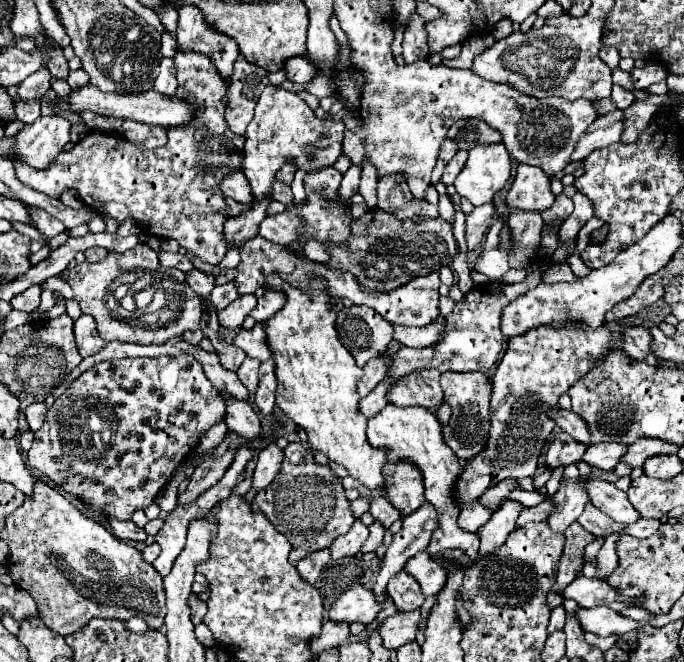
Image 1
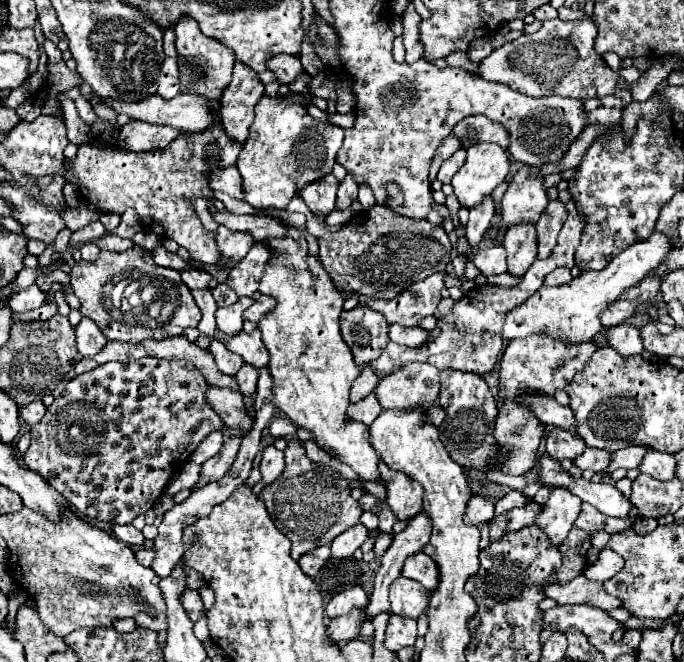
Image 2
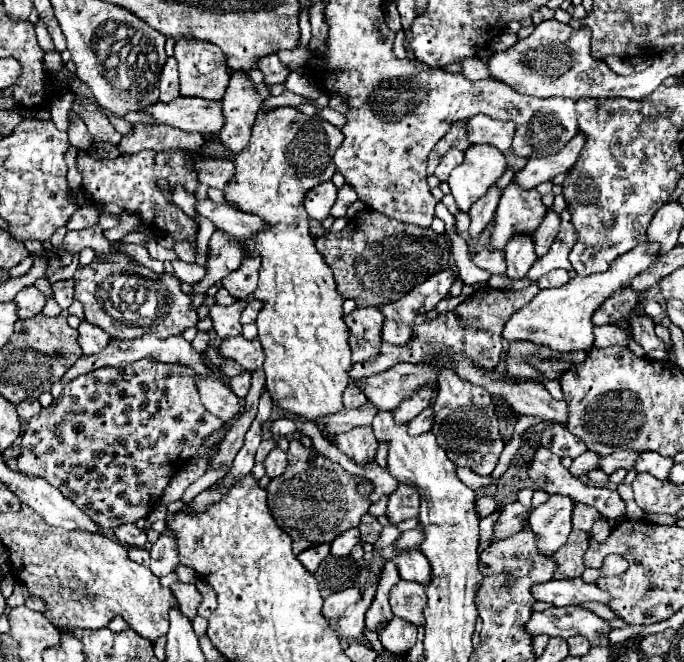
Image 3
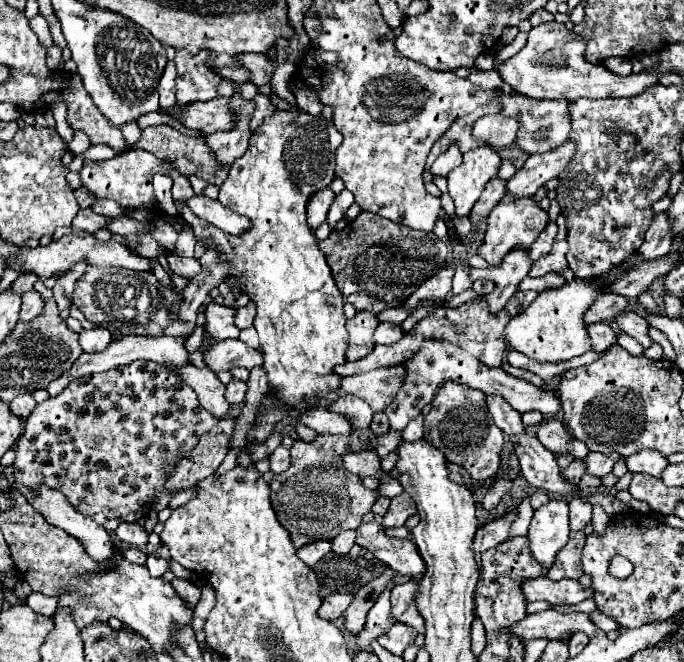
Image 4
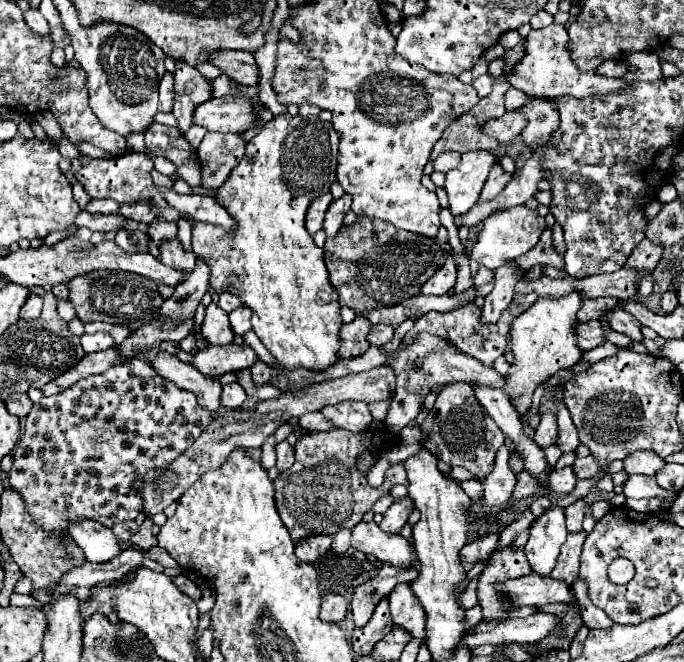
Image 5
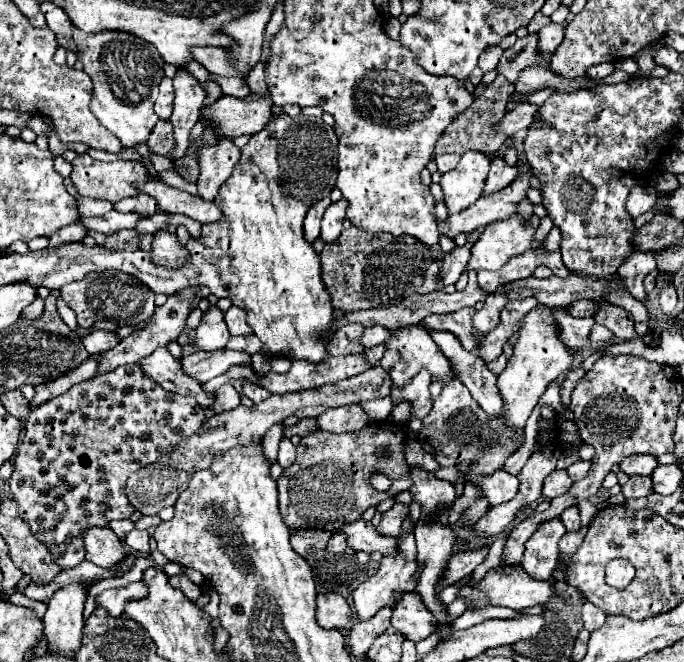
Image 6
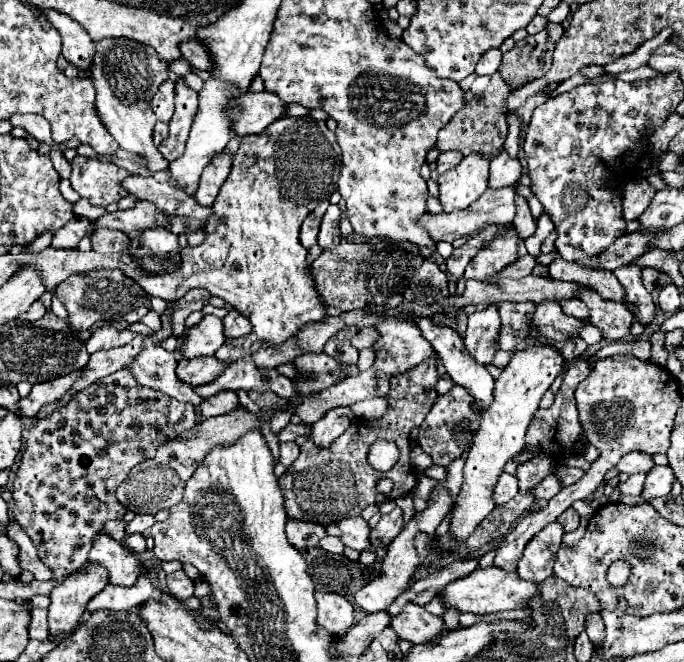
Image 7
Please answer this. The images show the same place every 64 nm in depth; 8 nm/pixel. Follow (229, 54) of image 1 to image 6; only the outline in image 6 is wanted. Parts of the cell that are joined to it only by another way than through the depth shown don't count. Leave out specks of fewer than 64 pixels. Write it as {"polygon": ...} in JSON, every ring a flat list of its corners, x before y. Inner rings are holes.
{"polygon":[[178,68,174,76,174,90,176,90,176,98,174,98,174,112,170,116,170,122,174,126,176,150,172,160,178,160,184,156,188,148,188,134,192,126,198,122,200,108,204,106,208,94,200,86,198,78,194,78,186,68]]}

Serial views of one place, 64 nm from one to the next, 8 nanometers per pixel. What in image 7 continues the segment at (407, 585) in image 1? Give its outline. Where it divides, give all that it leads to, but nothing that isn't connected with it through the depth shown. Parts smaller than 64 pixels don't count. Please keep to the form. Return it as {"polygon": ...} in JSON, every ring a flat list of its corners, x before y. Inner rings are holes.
{"polygon":[[406,602,402,612,392,616,390,626,402,640,408,640,412,644,424,644,444,630,444,620,442,616,430,614,424,606,416,602]]}

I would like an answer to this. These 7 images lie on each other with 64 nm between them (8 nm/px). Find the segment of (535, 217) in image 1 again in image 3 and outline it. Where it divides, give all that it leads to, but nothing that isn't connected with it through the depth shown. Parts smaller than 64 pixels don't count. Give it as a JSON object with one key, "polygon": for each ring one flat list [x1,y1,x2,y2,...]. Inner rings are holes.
{"polygon":[[516,232,510,236,508,244,506,244,506,276,518,280,524,278,526,272,532,268,532,264,536,262,536,252,534,252,534,240,528,234]]}

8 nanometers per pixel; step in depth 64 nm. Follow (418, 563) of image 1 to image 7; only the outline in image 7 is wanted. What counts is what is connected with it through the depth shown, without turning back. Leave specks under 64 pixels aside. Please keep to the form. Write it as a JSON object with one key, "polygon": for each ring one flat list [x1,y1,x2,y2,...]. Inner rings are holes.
{"polygon":[[356,516,356,518,346,518,346,520,340,520,336,524,330,524,326,528,328,534,332,536,338,536,342,538,342,542,348,546,348,548,354,548,358,552,364,552,372,546,372,540,370,540,370,526,368,522,362,518,362,516]]}

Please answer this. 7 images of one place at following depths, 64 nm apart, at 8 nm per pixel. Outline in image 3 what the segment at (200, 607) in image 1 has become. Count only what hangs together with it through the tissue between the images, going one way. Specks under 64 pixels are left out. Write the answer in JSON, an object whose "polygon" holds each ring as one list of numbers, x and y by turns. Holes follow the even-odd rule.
{"polygon":[[178,582,178,584,172,584,170,590,172,590,172,594,178,600,180,612,186,618,194,620,196,618,196,610,198,610,198,606,202,602,202,594,198,592,198,588,194,584,182,584,182,582]]}

